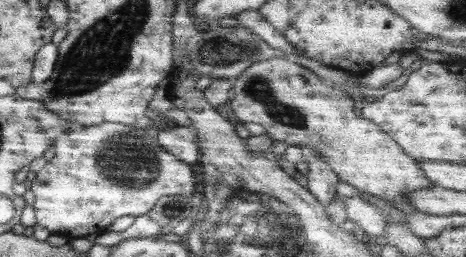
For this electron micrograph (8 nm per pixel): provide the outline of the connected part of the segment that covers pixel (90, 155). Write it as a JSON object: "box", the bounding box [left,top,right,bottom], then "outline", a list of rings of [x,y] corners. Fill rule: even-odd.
{"box":[31,123,200,239],"outline":[[[105,123],[84,127],[82,132],[70,132],[60,137],[54,148],[56,157],[44,171],[37,173],[31,184],[37,196],[34,204],[37,224],[52,234],[69,239],[95,238],[122,216],[149,214],[163,196],[188,196],[196,202],[200,198],[196,193],[198,182],[192,164],[186,164],[178,156],[166,152],[153,133],[136,126]]]}

